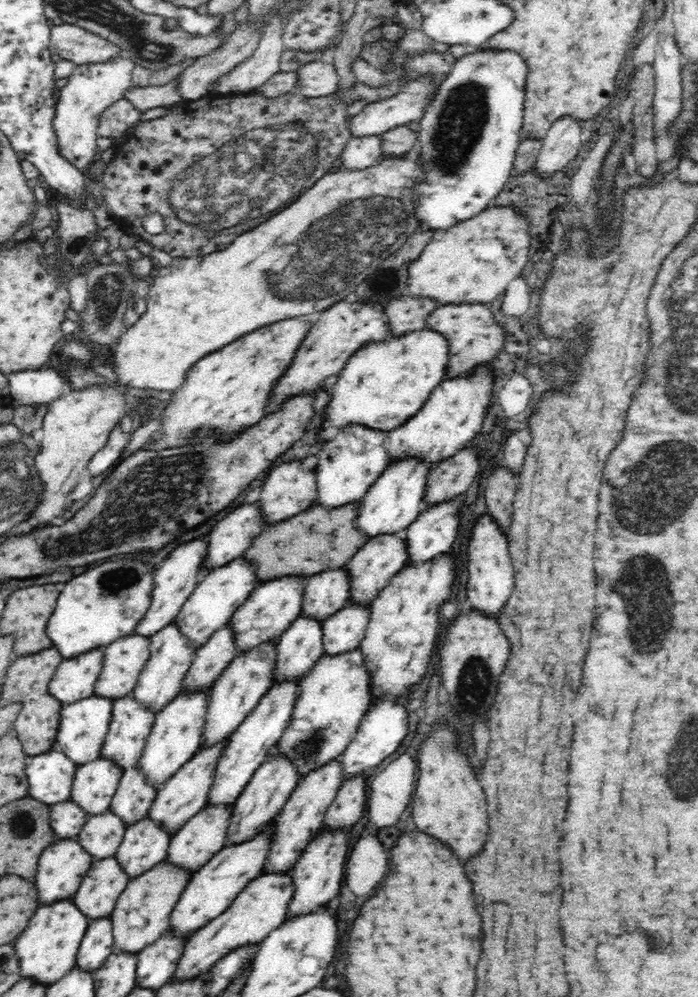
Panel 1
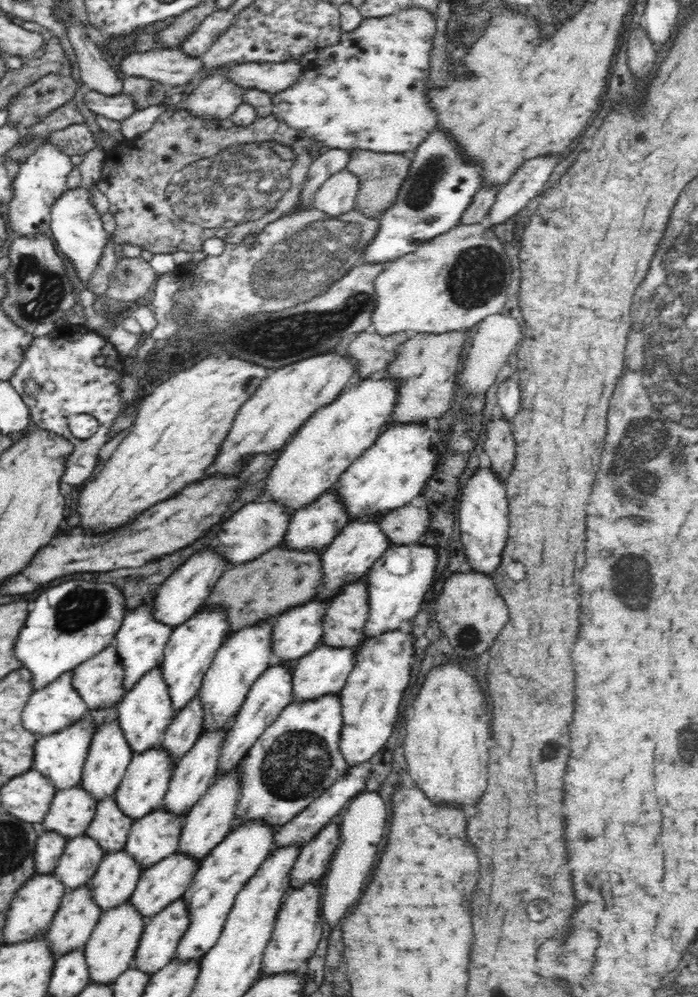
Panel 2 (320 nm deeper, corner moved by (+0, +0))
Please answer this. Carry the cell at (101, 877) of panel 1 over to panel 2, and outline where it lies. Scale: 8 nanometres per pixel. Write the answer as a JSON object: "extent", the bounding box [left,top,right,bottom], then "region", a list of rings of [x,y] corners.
{"extent":[45,883,102,960],"region":[[[90,883],[67,890],[45,931],[54,960],[84,948],[102,913],[101,908],[92,900]]]}

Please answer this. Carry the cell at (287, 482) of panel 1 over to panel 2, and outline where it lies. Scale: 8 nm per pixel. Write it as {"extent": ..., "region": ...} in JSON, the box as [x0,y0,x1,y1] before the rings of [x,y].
{"extent":[213,499,292,569],"region":[[[248,499],[246,506],[240,507],[240,510],[226,518],[226,522],[220,526],[220,532],[216,534],[218,545],[213,546],[213,550],[227,560],[227,569],[250,562],[268,550],[282,545],[291,514],[292,512],[279,502],[257,502]]]}

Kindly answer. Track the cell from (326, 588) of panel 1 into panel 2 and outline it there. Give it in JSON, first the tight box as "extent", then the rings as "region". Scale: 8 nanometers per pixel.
{"extent":[271,598,329,664],"region":[[[314,598],[306,602],[306,604],[294,606],[294,608],[286,610],[280,616],[274,618],[271,634],[271,652],[273,653],[274,664],[295,662],[322,645],[323,620],[328,605],[329,603],[319,600],[319,598]]]}

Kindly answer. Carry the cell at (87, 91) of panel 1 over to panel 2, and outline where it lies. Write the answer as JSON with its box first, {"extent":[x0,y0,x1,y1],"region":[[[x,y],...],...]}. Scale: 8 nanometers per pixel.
{"extent":[2,142,76,238],"region":[[[44,142],[21,163],[16,177],[11,180],[14,198],[2,211],[10,232],[24,238],[34,238],[50,229],[51,208],[67,190],[66,178],[75,173],[76,162],[75,158],[64,154],[55,144]]]}

